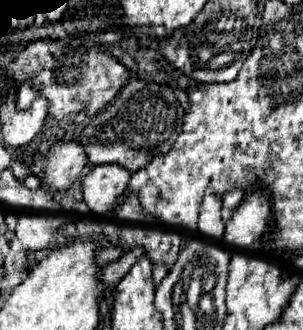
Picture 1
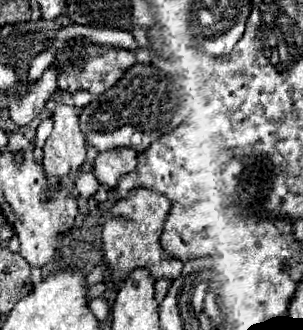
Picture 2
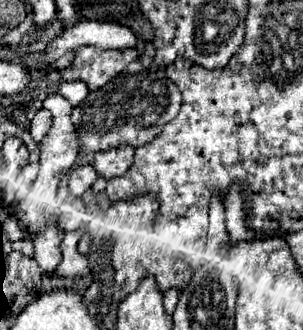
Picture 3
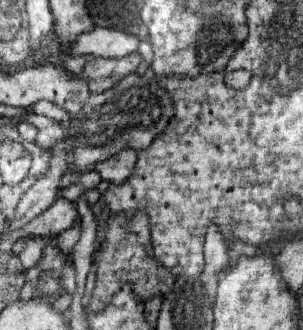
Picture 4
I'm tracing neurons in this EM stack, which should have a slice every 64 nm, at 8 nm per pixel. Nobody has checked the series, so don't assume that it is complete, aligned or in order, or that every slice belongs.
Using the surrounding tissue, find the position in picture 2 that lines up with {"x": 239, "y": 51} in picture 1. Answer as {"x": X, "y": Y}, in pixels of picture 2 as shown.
{"x": 239, "y": 16}

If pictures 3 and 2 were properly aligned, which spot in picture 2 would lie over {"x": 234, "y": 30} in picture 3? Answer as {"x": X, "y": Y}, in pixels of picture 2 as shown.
{"x": 232, "y": 18}

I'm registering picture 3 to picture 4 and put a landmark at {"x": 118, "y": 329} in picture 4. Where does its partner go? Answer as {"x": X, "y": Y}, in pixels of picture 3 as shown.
{"x": 137, "y": 328}

